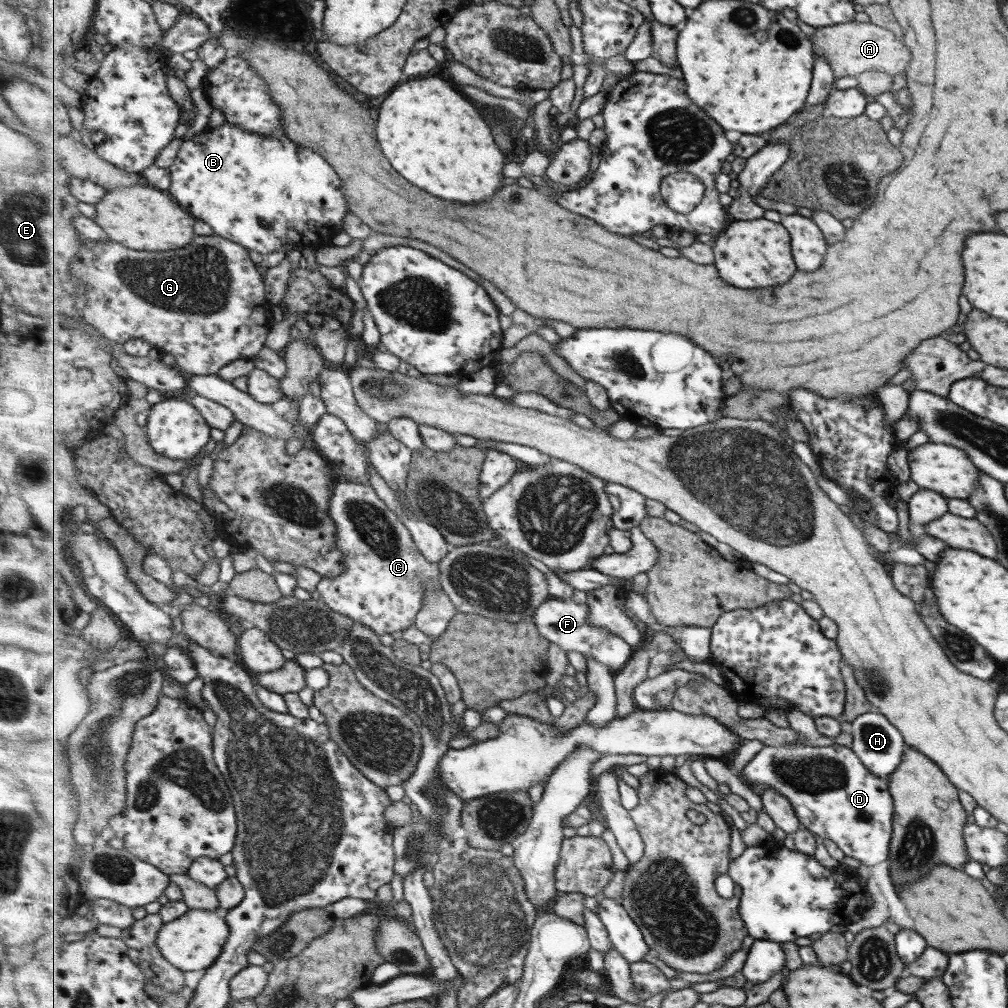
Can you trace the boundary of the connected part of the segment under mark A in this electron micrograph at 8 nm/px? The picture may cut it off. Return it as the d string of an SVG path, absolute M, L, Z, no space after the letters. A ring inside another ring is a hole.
M848 22L833 26L813 27L813 37L811 41L814 43L814 56L822 57L829 65L834 79L843 77L855 77L866 71L874 71L877 73L885 73L892 77L904 74L908 61L911 60L908 48L903 45L901 38L889 32L885 27L879 26L879 22Z

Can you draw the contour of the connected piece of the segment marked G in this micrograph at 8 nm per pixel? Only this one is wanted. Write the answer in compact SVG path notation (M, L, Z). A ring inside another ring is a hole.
M217 234L196 235L194 241L191 242L190 245L181 248L181 250L154 253L133 250L113 240L104 243L92 243L82 235L79 241L81 241L81 250L79 250L78 256L70 263L70 272L76 281L77 288L78 284L81 284L84 289L83 294L86 298L86 305L81 311L80 316L88 324L95 327L97 332L100 332L109 341L124 345L131 339L143 339L151 343L151 346L162 354L166 352L170 353L176 361L175 366L189 377L192 375L216 375L217 372L219 372L223 366L227 366L229 362L239 360L239 358L240 360L253 360L254 357L257 357L258 354L266 348L265 343L267 342L270 328L273 325L269 321L269 314L271 314L273 305L265 304L265 302L267 302L265 280L263 280L263 274L259 272L257 264L251 260L251 256L249 256L249 252L247 252L247 247L243 248L243 245Z

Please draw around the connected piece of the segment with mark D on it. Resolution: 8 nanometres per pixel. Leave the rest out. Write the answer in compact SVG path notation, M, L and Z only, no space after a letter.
M763 745L763 748L743 767L741 776L747 784L765 784L775 788L791 802L802 824L813 834L831 840L844 856L856 858L865 866L873 866L887 859L887 844L892 831L892 799L887 780L871 774L858 755L842 745L807 746Z

